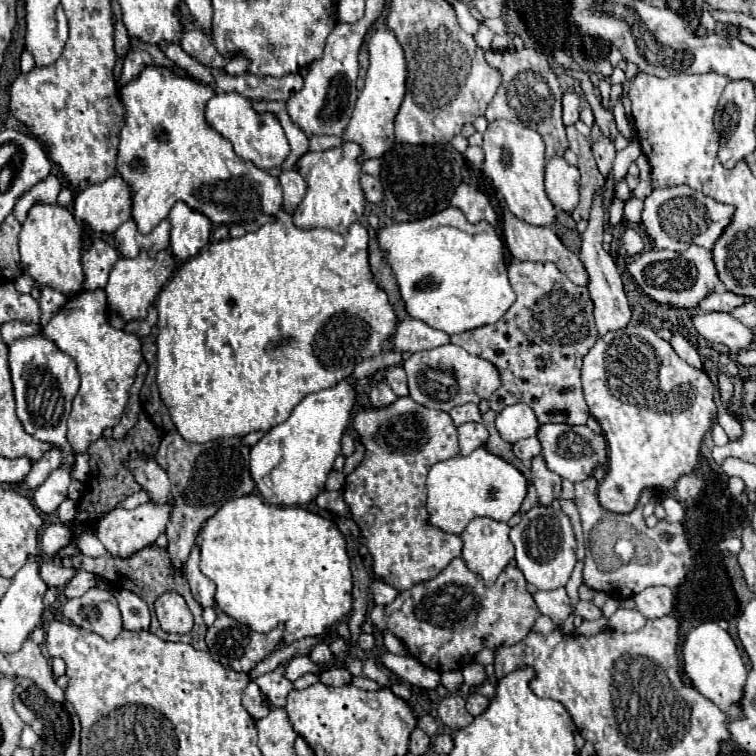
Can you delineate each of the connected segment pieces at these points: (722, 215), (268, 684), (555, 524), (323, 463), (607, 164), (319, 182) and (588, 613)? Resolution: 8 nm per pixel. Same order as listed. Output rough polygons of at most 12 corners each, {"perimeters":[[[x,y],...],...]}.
{"perimeters":[[[687,185],[653,189],[641,223],[657,249],[713,249],[733,205]],[[287,663],[255,679],[273,707],[283,707],[293,683],[287,681]],[[535,505],[509,533],[527,583],[565,587],[577,541],[563,511]],[[355,383],[309,393],[251,447],[267,503],[325,491]],[[603,133],[593,143],[593,157],[609,177],[615,147]],[[359,145],[305,153],[301,229],[347,233],[365,211]],[[575,605],[575,617],[593,621],[601,617],[601,609],[595,605]]]}

